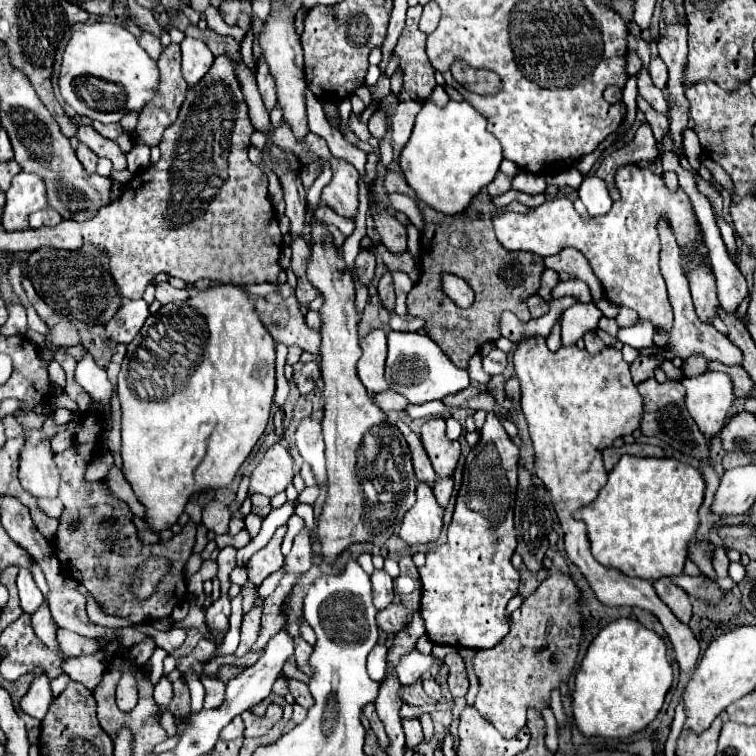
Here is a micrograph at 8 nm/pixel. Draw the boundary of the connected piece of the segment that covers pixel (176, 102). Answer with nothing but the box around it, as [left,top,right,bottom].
[132,44,188,146]

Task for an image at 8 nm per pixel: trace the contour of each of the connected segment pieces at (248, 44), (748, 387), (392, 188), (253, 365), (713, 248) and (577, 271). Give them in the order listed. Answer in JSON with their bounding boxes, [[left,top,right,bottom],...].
[[240,28,256,70],[708,362,754,398],[384,170,414,196],[118,284,276,532],[662,152,748,312],[546,248,602,300]]

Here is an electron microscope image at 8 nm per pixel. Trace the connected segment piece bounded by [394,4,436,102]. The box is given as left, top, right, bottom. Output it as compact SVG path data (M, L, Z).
M422 6L408 8L406 26L398 38L394 54L400 56L400 66L404 70L404 86L398 100L416 100L424 102L434 86L434 68L426 56L426 34L418 28Z

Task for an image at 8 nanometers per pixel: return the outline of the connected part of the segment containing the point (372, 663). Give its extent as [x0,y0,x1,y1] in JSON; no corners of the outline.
[368,646,386,682]

